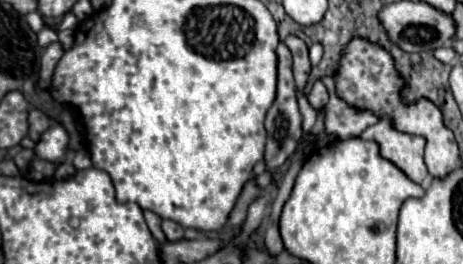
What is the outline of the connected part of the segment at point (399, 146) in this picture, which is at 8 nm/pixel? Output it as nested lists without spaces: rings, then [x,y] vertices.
[[[380,119],[376,125],[368,127],[360,139],[364,141],[376,141],[380,147],[380,155],[394,163],[398,169],[406,173],[408,179],[422,185],[422,181],[428,175],[428,169],[424,165],[424,139],[406,135],[396,131],[386,119]]]

